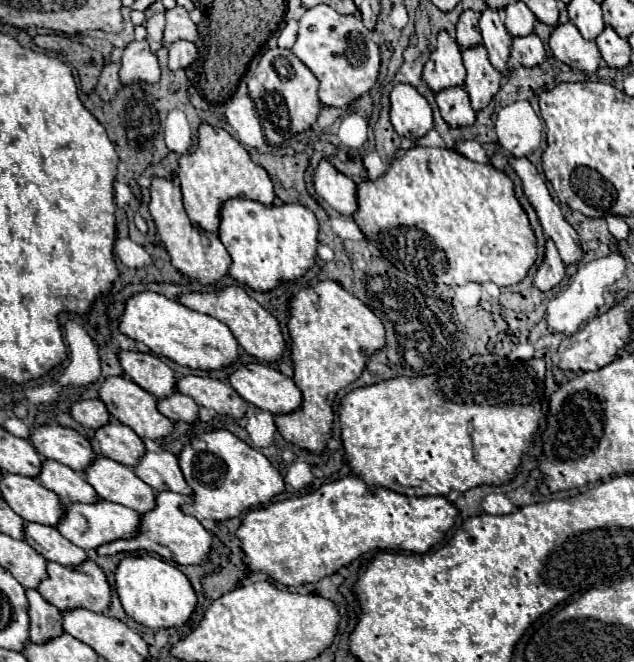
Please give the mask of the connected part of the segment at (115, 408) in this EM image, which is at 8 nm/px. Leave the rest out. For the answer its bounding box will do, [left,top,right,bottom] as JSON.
[100,377,172,439]

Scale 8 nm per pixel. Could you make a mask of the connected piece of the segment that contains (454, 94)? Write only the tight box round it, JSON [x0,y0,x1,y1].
[436,87,476,127]

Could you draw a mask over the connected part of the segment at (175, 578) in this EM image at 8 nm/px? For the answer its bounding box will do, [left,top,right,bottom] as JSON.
[116,555,196,629]

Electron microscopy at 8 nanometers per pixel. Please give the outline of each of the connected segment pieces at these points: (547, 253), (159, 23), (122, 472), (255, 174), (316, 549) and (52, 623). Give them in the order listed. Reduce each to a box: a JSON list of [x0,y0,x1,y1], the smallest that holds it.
[[534,237,566,291],[146,13,164,53],[84,455,156,513],[176,123,276,233],[236,475,458,587],[26,589,62,643]]

